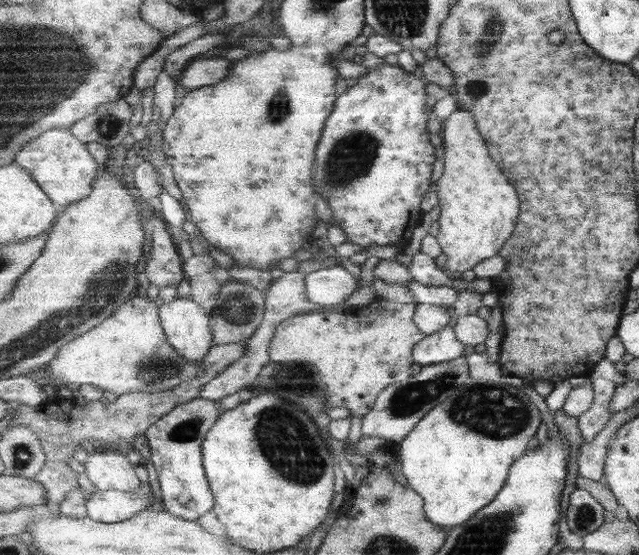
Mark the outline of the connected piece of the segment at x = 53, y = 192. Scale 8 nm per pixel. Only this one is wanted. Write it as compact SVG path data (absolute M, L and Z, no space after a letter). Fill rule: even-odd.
M71 129L44 132L41 137L24 147L17 163L32 173L61 209L90 197L95 191L94 183L101 176L103 168L91 153L89 145L78 139Z

